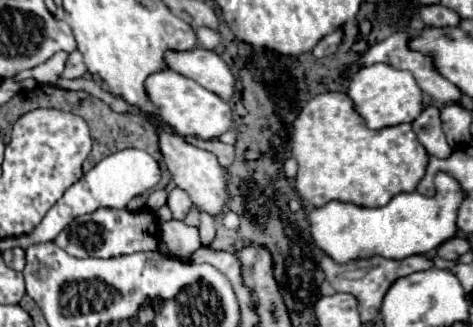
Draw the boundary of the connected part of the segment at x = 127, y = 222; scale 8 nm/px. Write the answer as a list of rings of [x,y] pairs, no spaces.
[[[98,208],[96,212],[78,216],[64,228],[56,238],[54,244],[66,250],[70,256],[76,258],[112,258],[142,250],[156,250],[160,242],[158,234],[158,220],[150,212],[128,212],[128,210],[116,210],[116,208]]]

